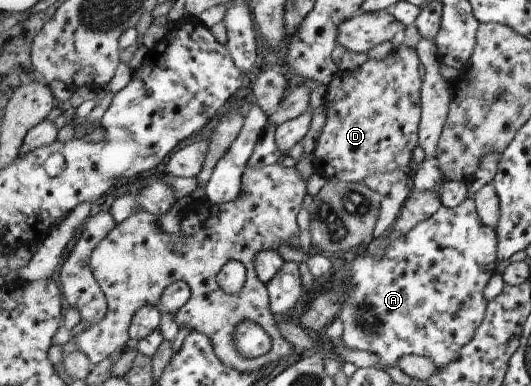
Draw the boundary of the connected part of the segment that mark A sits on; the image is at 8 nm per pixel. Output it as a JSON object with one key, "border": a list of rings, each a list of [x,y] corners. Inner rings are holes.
{"border":[[[470,196],[466,199],[466,202],[460,204],[456,208],[448,208],[446,206],[440,207],[440,210],[436,212],[431,219],[425,220],[423,223],[418,224],[412,232],[407,232],[406,236],[400,236],[396,240],[392,240],[382,258],[376,258],[372,256],[370,252],[363,252],[358,256],[352,258],[352,266],[350,266],[350,276],[346,278],[346,300],[344,300],[344,308],[340,310],[338,318],[343,322],[344,332],[340,337],[341,340],[346,342],[348,348],[356,348],[358,350],[368,350],[368,352],[374,352],[379,356],[378,368],[388,368],[388,366],[398,366],[400,364],[400,358],[406,356],[406,354],[417,354],[418,356],[426,356],[433,361],[433,364],[438,367],[447,367],[452,360],[459,358],[460,352],[463,350],[471,340],[475,339],[476,333],[483,323],[485,316],[487,315],[488,300],[484,298],[485,288],[494,274],[496,274],[496,268],[498,266],[498,235],[497,228],[487,226],[484,224],[484,220],[480,220],[480,214],[477,210],[477,204],[474,196]]]}

